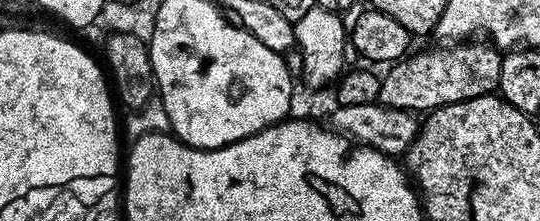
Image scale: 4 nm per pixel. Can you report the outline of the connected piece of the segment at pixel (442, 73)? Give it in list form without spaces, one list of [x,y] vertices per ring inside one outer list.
[[[460,43],[453,53],[432,49],[429,53],[416,53],[395,62],[392,69],[380,78],[379,103],[390,108],[411,111],[431,111],[450,103],[475,97],[487,97],[498,86],[501,54],[491,44]]]

